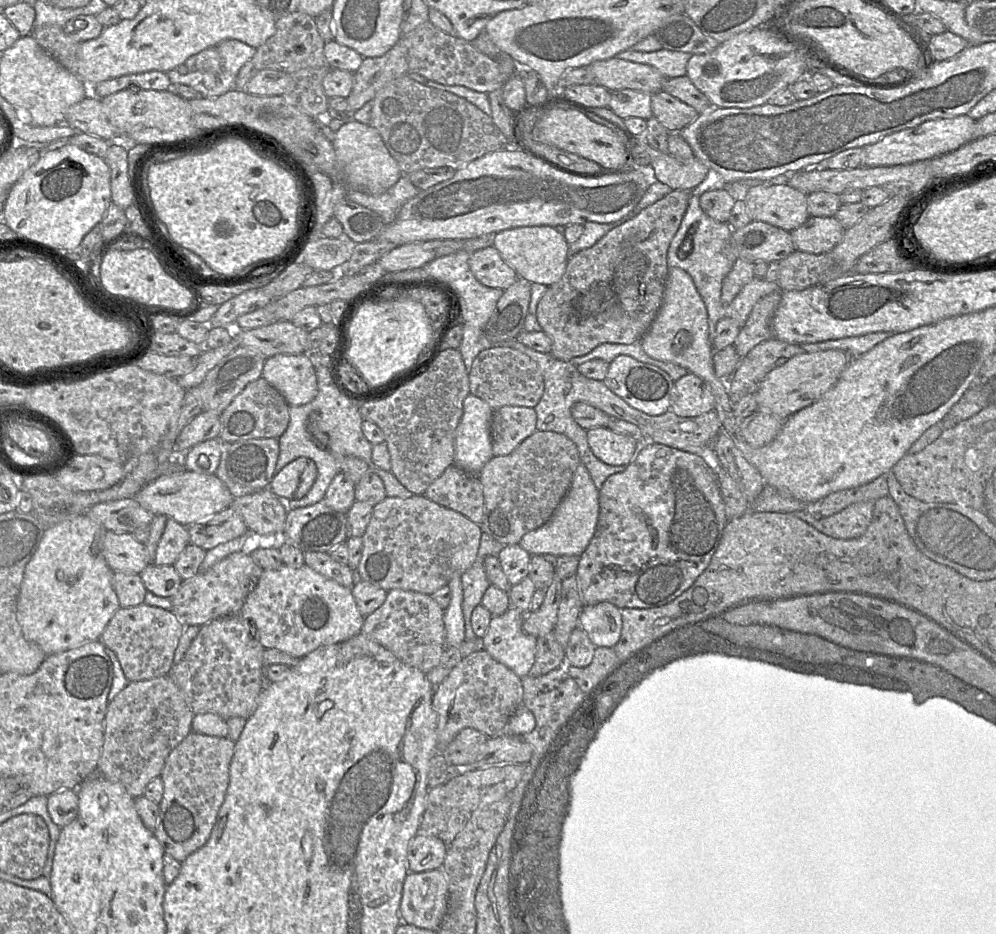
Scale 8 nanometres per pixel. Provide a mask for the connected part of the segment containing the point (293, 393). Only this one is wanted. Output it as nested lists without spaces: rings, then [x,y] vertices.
[[[308,353],[277,354],[266,358],[261,377],[283,396],[289,406],[307,404],[318,394],[315,367]]]

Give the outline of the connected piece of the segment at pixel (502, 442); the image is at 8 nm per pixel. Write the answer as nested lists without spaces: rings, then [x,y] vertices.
[[[502,406],[493,410],[490,422],[492,453],[511,453],[536,431],[536,412],[524,406]]]

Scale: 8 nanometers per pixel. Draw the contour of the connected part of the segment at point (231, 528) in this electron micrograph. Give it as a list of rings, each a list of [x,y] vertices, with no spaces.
[[[231,507],[187,528],[190,544],[201,547],[205,551],[240,537],[248,531],[241,516]]]

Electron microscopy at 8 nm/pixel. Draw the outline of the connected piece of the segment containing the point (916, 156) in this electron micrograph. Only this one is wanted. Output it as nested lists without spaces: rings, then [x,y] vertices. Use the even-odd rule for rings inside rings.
[[[960,115],[950,119],[929,120],[918,126],[886,135],[876,143],[863,147],[862,166],[896,166],[946,154],[974,139],[975,125],[976,120],[968,115]]]

